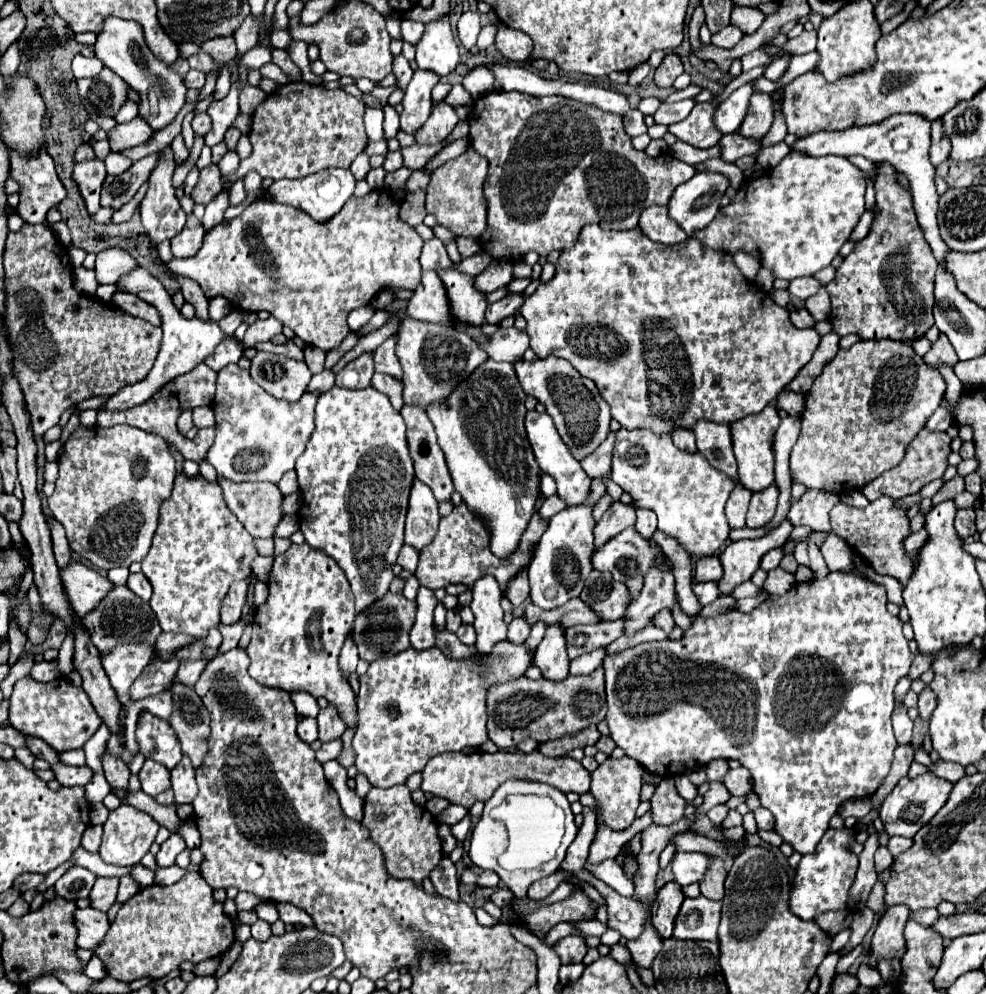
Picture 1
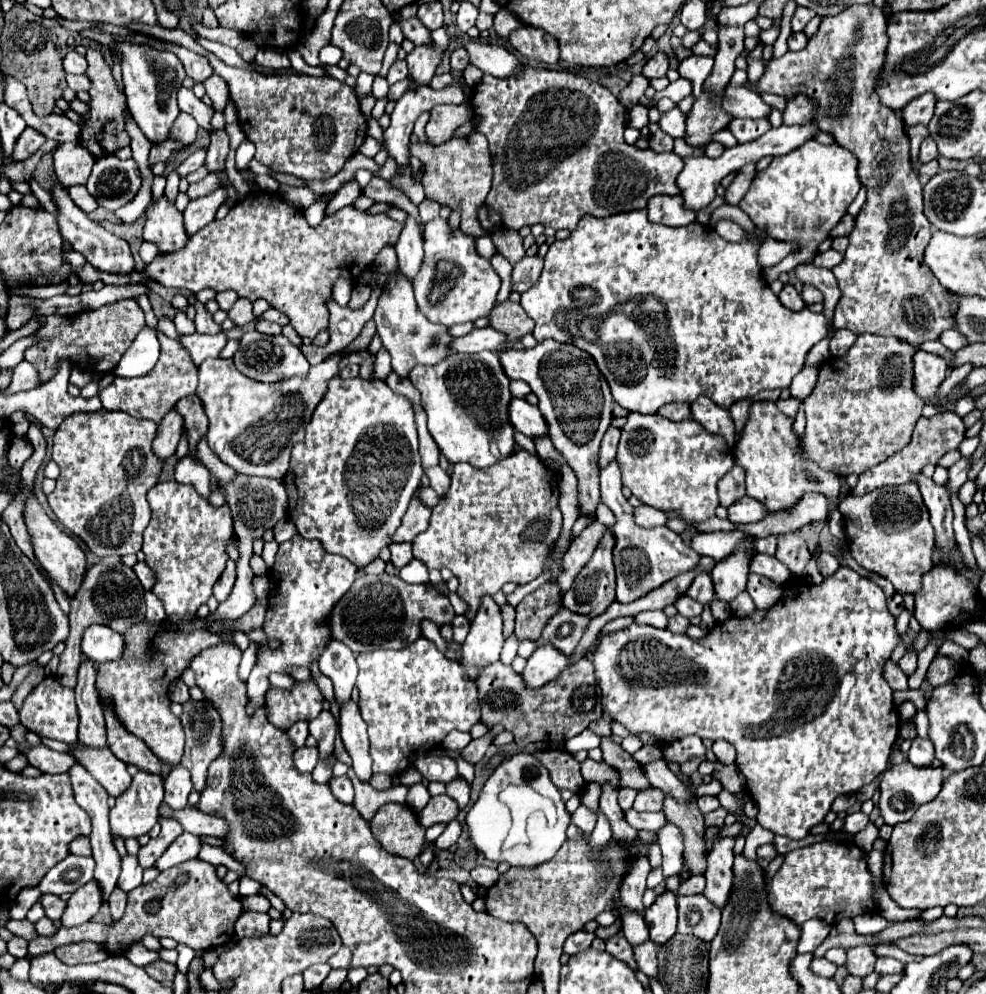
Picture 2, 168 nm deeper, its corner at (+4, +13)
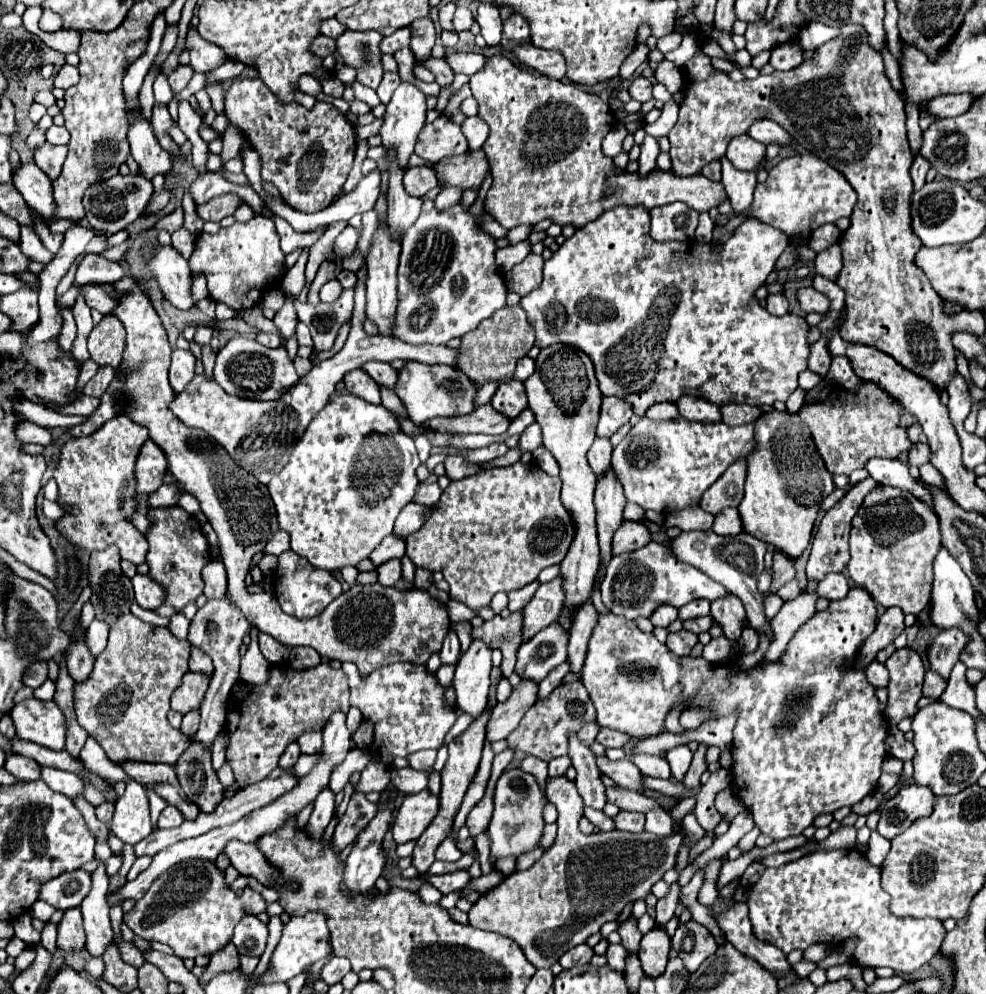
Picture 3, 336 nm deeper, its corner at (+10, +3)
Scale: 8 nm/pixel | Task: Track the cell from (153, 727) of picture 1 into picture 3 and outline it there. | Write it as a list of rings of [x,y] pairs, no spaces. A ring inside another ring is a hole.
[[[127,613],[119,617],[117,625],[109,631],[109,643],[95,659],[93,671],[83,683],[75,683],[73,699],[75,699],[75,713],[79,725],[95,737],[95,741],[103,747],[105,755],[121,765],[123,761],[145,761],[145,763],[167,763],[173,765],[177,759],[187,751],[189,737],[185,737],[179,729],[173,729],[167,721],[169,713],[169,699],[171,693],[181,685],[183,675],[189,671],[189,641],[177,639],[167,627],[157,627],[137,619],[135,615]]]

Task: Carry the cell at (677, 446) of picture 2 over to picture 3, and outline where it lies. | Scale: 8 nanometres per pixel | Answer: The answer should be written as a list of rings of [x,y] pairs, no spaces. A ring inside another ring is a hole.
[[[681,415],[673,421],[641,417],[613,449],[611,465],[625,489],[627,501],[659,513],[673,513],[699,505],[701,495],[725,473],[725,469],[737,463],[737,459],[747,459],[753,449],[757,449],[753,423],[729,427],[723,421],[705,425]]]

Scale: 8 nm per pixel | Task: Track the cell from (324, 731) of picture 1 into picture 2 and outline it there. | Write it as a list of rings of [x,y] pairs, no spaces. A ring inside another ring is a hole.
[[[323,709],[319,717],[309,721],[309,733],[317,739],[321,759],[327,757],[333,751],[333,743],[335,743],[335,737],[337,737],[337,719],[335,719],[335,715],[331,711]]]

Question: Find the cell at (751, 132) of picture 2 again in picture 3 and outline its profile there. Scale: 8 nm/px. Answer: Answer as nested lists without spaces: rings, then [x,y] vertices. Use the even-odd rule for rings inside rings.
[[[739,135],[729,143],[725,157],[733,163],[735,169],[755,171],[765,157],[765,145],[759,141],[753,141],[749,135]]]

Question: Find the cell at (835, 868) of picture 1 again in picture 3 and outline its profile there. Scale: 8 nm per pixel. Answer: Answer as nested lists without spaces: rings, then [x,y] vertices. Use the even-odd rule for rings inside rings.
[[[817,849],[797,861],[785,863],[775,869],[765,869],[759,881],[749,887],[747,897],[753,935],[759,941],[777,945],[783,953],[789,953],[793,949],[803,951],[813,943],[839,945],[849,939],[859,939],[853,951],[853,961],[859,967],[863,969],[891,967],[897,975],[911,973],[921,965],[929,963],[931,957],[939,951],[945,937],[945,927],[941,921],[930,917],[922,919],[895,917],[889,911],[889,893],[883,891],[879,879],[881,879],[879,867],[871,865],[867,857],[857,849],[835,849],[835,851]]]

